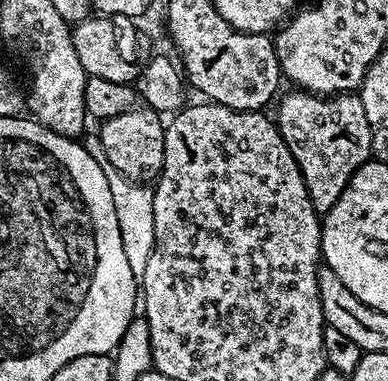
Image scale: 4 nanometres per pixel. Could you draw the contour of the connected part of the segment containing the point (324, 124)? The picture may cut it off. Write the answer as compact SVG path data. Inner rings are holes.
M298 88L290 92L292 94L278 99L277 125L289 152L293 152L293 160L297 160L297 168L301 168L309 200L313 200L313 208L322 216L337 204L353 172L372 157L371 129L365 116L365 104L361 104L355 92L330 96L308 94Z

